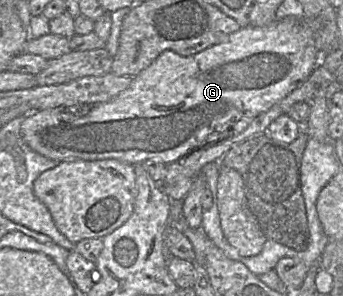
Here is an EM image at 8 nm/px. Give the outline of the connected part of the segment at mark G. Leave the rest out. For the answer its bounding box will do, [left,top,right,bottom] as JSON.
[20,17,321,165]

